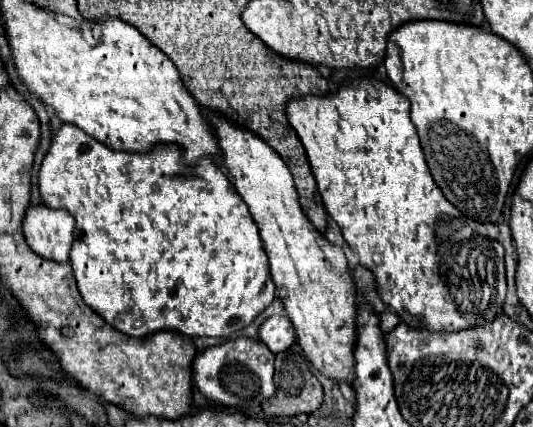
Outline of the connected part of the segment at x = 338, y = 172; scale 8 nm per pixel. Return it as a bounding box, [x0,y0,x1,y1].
[287,80,507,332]

